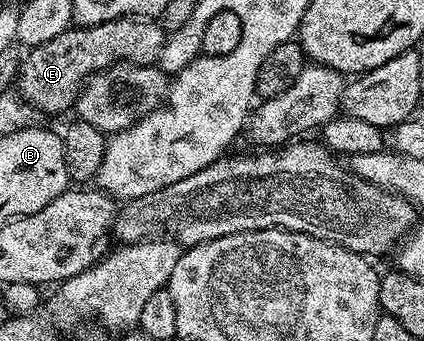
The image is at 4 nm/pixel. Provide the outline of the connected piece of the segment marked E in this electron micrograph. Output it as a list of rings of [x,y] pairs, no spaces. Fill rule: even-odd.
[[[124,17],[92,27],[72,25],[65,33],[53,37],[53,41],[30,48],[27,56],[22,56],[17,76],[18,94],[44,116],[70,112],[80,89],[92,75],[115,63],[152,66],[157,62],[164,40],[162,26],[151,17]]]

